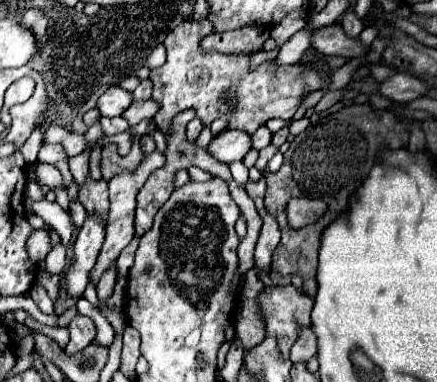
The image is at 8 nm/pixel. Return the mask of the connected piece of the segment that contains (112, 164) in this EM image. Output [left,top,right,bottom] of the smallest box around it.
[100,143,142,181]

